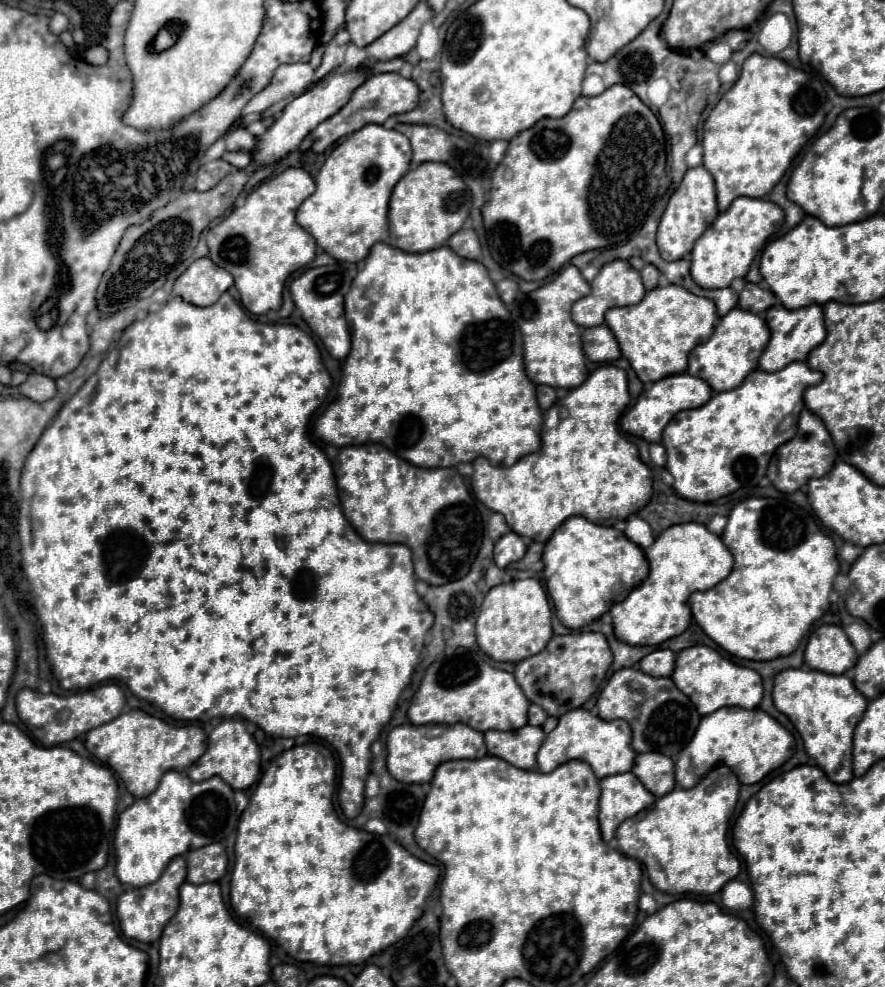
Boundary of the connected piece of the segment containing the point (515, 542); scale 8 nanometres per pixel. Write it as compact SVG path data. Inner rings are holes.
M514 531L502 535L496 545L494 545L494 561L500 569L508 567L510 563L516 563L524 557L526 553L526 543L522 541L522 537Z

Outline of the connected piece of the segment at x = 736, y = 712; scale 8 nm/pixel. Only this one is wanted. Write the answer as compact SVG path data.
M722 707L706 717L702 717L690 745L682 749L676 759L676 785L680 789L690 789L702 779L710 769L718 765L728 765L740 783L752 785L770 775L776 767L784 765L794 755L794 737L762 709L742 709L742 707Z

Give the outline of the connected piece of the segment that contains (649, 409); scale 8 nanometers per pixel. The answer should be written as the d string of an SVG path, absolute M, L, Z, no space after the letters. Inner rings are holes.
M678 373L678 375L670 375L664 377L656 383L652 383L650 389L646 389L636 405L622 417L620 427L632 435L638 435L642 439L646 439L648 443L660 443L662 441L662 431L668 425L668 421L682 409L696 409L702 407L708 399L712 397L712 389L710 385L706 385L706 381L692 377L688 373Z

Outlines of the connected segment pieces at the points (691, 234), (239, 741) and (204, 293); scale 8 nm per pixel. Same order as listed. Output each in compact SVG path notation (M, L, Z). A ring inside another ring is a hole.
M704 167L688 169L680 187L670 197L670 201L662 213L660 225L658 225L656 243L660 249L660 257L664 261L678 261L684 255L688 255L692 251L694 241L716 219L716 215L718 215L718 209L716 209L716 189L714 189L712 175Z
M228 719L228 721L222 721L218 727L214 727L214 731L208 737L206 753L186 773L192 781L204 781L204 779L218 775L234 791L250 789L260 777L260 749L256 745L254 737L246 731L244 721Z
M208 257L196 259L174 283L172 293L180 295L186 303L208 307L220 299L228 287L232 287L234 279L226 269L214 265Z

